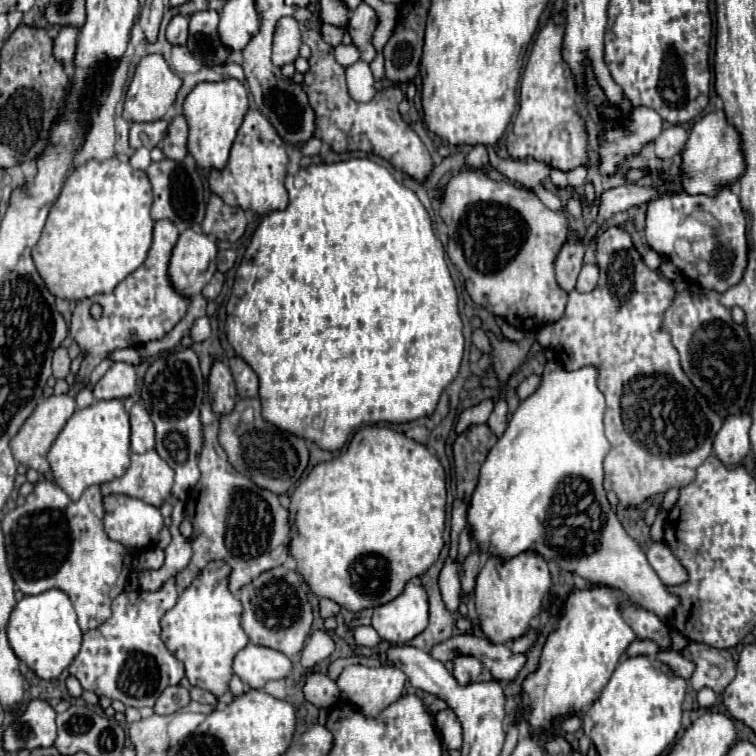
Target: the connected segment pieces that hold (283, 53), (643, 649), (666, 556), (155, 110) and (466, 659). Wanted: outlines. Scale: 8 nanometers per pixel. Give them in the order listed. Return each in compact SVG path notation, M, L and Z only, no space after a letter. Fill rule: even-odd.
M280 18L274 32L272 62L276 66L296 62L296 58L300 56L300 46L302 46L300 24L294 18Z
M634 640L630 646L628 646L628 656L650 656L650 658L654 658L656 654L660 652L660 646L656 644L656 642L652 642L652 640Z
M650 546L646 556L652 568L656 570L658 578L666 586L684 584L684 580L688 580L688 572L684 572L684 564L680 564L680 560L672 556L672 550L668 546Z
M150 54L142 58L128 86L128 94L124 102L124 118L128 122L156 122L164 118L166 110L174 106L180 86L182 86L182 78L170 70L162 54Z
M458 654L458 656L454 658L454 678L456 678L460 684L468 684L468 682L478 680L480 670L482 670L482 664L480 664L480 660L476 660L474 656Z

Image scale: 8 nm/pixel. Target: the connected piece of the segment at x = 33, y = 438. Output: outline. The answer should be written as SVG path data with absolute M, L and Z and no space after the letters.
M50 396L46 398L42 404L36 406L36 410L32 412L32 416L24 422L24 426L20 428L20 432L12 438L10 448L14 454L14 460L20 464L26 464L28 468L38 470L40 474L48 474L46 472L46 454L52 448L56 436L62 432L64 424L70 420L70 416L76 412L76 402L70 396Z

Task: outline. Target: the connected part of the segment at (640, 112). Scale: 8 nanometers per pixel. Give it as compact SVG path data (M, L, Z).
M646 106L634 108L626 128L614 128L602 134L600 172L614 174L628 156L638 154L648 142L656 140L660 132L662 118L656 110Z

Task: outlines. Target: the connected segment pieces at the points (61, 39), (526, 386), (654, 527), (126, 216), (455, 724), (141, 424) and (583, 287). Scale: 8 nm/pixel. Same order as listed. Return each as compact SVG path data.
M60 28L56 40L54 40L54 56L62 62L62 64L70 64L74 58L74 50L76 50L76 38L78 38L78 30L76 28Z
M536 376L536 378L526 378L524 382L520 382L520 386L518 386L518 390L516 390L520 402L524 402L524 400L536 390L536 386L538 386L538 376Z
M661 510L654 523L651 525L650 537L653 541L659 541L663 538L666 518L668 518L668 512L665 510Z
M88 160L86 164L78 166L64 182L60 196L50 208L42 236L32 248L34 264L50 292L66 300L92 298L94 294L112 292L120 280L140 268L148 256L148 248L152 246L154 220L150 218L150 206L152 186L146 172L132 168L126 160Z
M446 708L444 712L438 712L434 718L436 718L436 726L440 728L442 742L446 744L446 748L462 748L460 722L458 722L456 714L450 708Z
M142 404L130 408L130 426L132 426L132 452L146 452L154 448L154 424Z
M584 264L582 272L578 276L576 290L578 292L590 292L596 288L596 282L598 282L598 266L596 264Z

